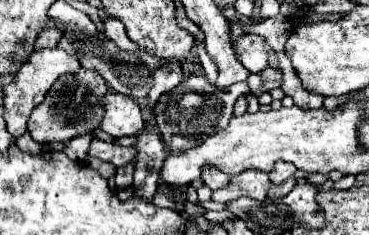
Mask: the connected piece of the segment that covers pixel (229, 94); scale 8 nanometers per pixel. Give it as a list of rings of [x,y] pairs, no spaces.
[[[196,75],[180,83],[170,93],[162,95],[162,101],[156,105],[156,125],[164,143],[170,147],[170,151],[184,151],[188,147],[200,145],[210,135],[210,129],[224,129],[224,123],[228,123],[232,117],[234,101],[242,93],[248,93],[248,85],[232,85],[220,89],[208,85],[204,77]]]

